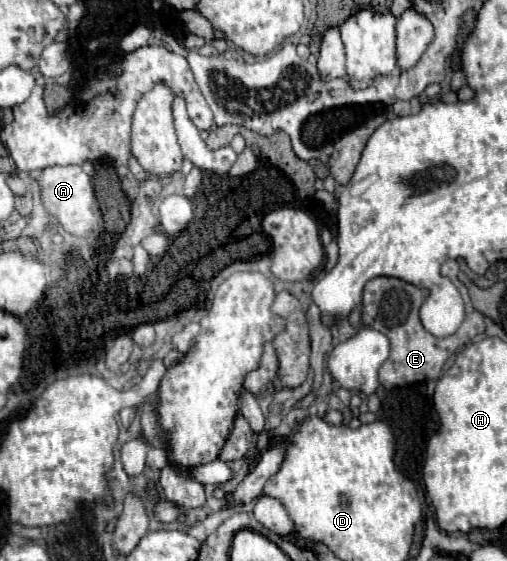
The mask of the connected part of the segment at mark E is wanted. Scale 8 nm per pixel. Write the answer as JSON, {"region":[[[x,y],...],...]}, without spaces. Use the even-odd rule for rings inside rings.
{"region":[[[447,260],[441,266],[441,274],[447,276],[459,288],[459,292],[465,300],[465,320],[463,320],[461,328],[449,338],[435,338],[427,330],[421,330],[419,308],[421,308],[421,302],[427,298],[427,290],[415,288],[413,284],[399,280],[399,278],[391,278],[391,276],[377,276],[377,278],[373,278],[365,284],[361,326],[375,326],[375,330],[383,332],[391,342],[391,354],[383,362],[383,366],[379,368],[379,384],[385,390],[391,390],[391,388],[397,388],[397,386],[407,386],[407,384],[413,384],[413,382],[439,378],[441,368],[451,358],[451,354],[455,354],[459,348],[463,348],[465,342],[483,334],[483,330],[485,330],[483,316],[471,306],[469,294],[465,292],[465,284],[459,282],[457,272],[459,272],[459,266],[457,266],[455,260]]]}

